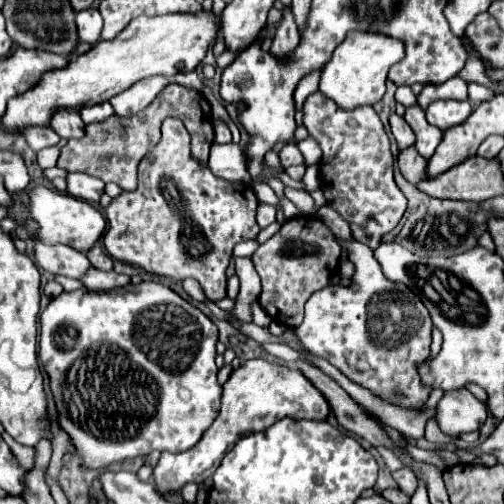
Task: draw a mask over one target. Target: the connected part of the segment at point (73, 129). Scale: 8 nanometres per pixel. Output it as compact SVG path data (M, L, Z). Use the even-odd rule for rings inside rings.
M60 110L54 114L50 126L62 136L62 138L82 138L84 136L84 122L80 114L74 114L74 110Z

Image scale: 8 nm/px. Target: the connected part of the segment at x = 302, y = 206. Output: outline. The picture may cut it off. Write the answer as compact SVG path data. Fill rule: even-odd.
M290 187L285 188L284 194L292 200L302 215L314 216L317 214L318 208L316 208L314 199L310 194Z

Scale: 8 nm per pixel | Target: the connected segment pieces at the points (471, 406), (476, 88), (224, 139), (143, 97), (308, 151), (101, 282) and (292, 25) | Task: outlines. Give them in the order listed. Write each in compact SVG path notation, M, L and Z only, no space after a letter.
M466 388L444 392L442 400L436 406L438 428L452 440L458 440L458 436L464 432L478 430L486 416L488 412L484 402L480 402Z
M468 84L468 98L470 98L470 102L474 102L474 104L480 104L480 102L484 102L484 100L490 100L494 94L488 90L488 88L484 88L484 86L480 86L480 84Z
M214 122L214 132L216 132L216 138L214 138L216 144L230 144L232 142L232 136L230 136L230 130L226 124Z
M162 76L144 78L142 82L138 82L138 86L130 86L126 94L118 94L118 98L112 98L110 104L114 106L114 112L118 116L134 116L136 112L144 110L168 84L170 80Z
M306 138L306 140L298 142L298 148L300 148L300 152L304 154L306 166L308 166L308 164L316 164L316 162L320 162L320 158L322 158L322 150L320 150L318 142L314 142L314 138Z
M88 268L86 274L80 278L80 282L88 290L112 290L112 288L130 284L130 276L116 274L114 270L102 272L102 270L96 270L96 268Z
M290 8L282 10L282 20L274 32L274 40L272 40L272 54L278 58L284 58L286 54L290 54L290 50L294 50L294 46L298 44L298 26L294 20L294 14Z

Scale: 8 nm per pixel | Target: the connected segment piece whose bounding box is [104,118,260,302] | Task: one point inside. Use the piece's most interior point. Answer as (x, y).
(181, 221)

